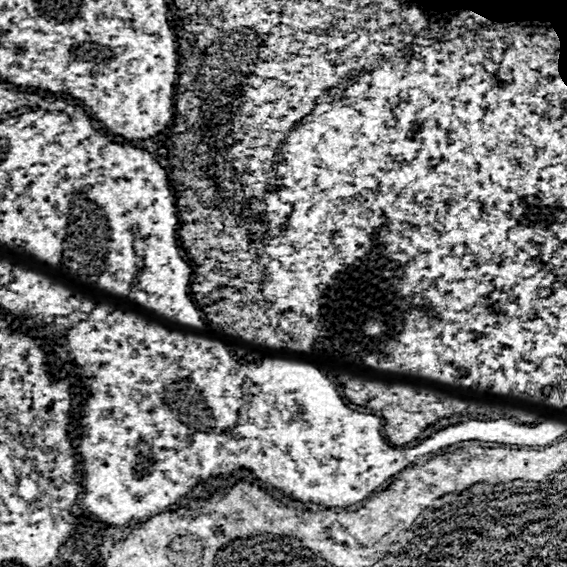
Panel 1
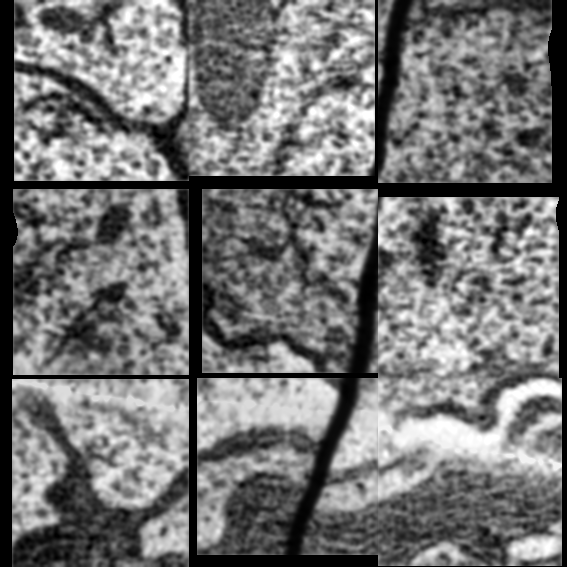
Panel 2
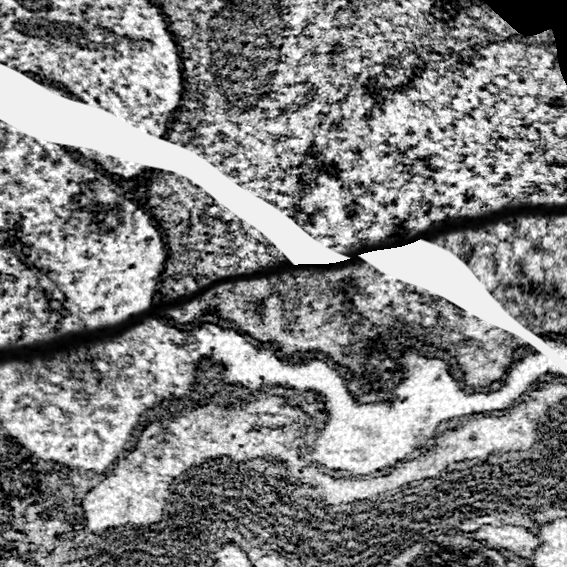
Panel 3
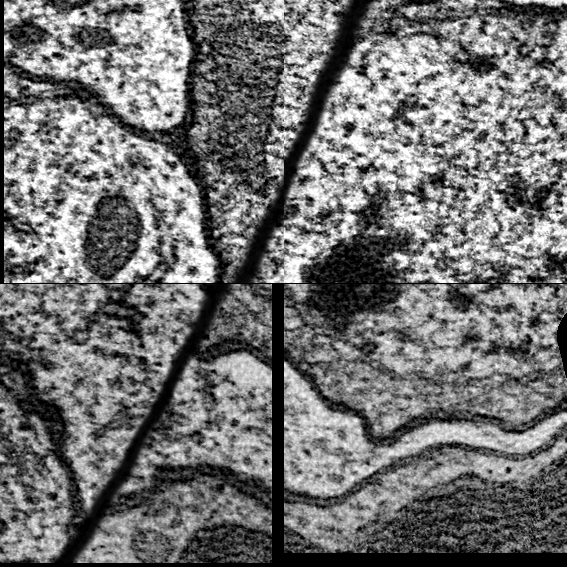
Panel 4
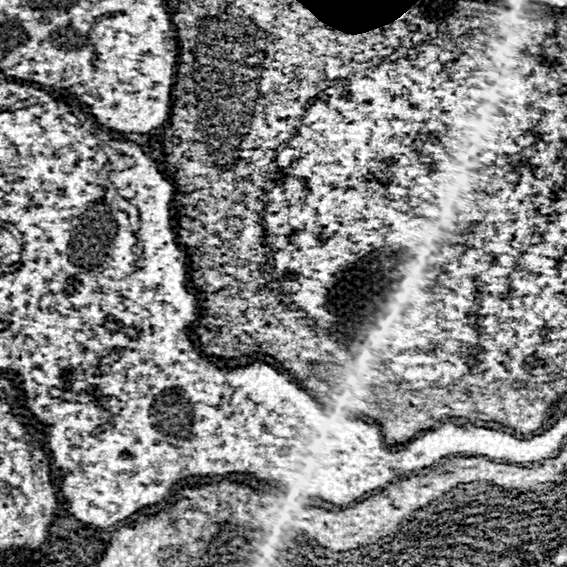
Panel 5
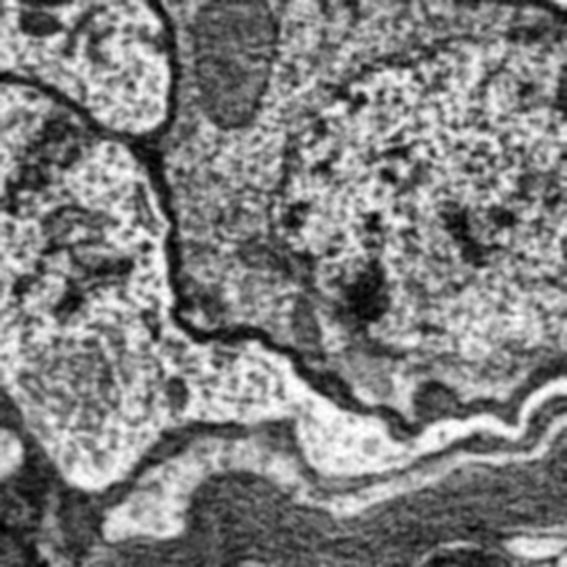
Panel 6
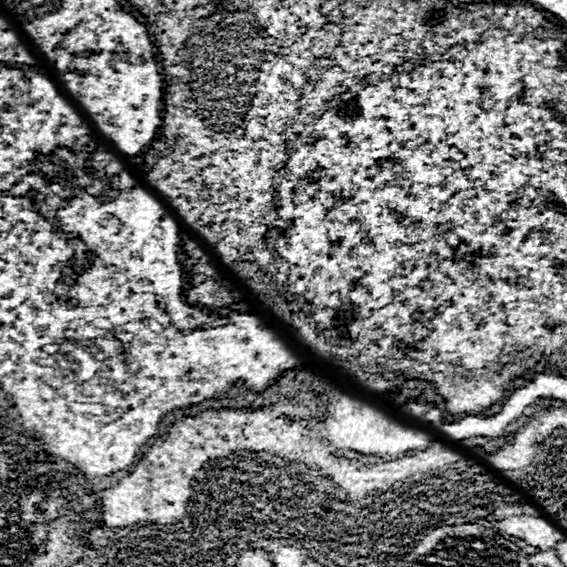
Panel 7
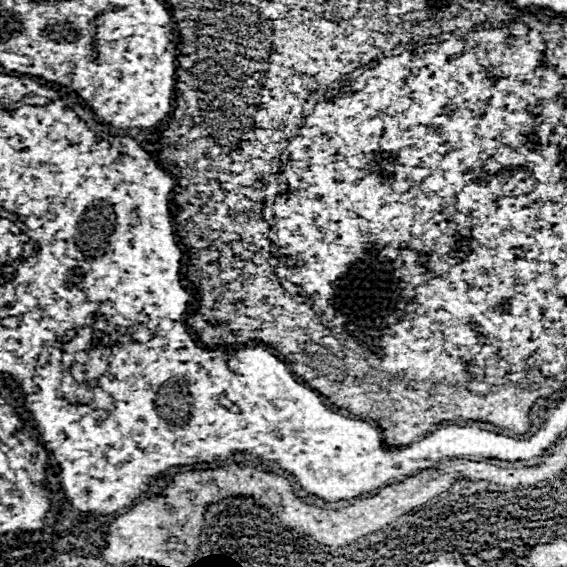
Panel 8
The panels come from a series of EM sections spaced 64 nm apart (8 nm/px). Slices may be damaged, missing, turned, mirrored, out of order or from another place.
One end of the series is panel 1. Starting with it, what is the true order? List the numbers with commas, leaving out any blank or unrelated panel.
1, 4, 5, 8, 2, 6, 7, 3

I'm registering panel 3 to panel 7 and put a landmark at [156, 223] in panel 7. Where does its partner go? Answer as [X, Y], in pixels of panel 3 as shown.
[141, 267]

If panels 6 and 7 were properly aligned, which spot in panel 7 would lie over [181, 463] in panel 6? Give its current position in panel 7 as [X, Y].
[190, 453]

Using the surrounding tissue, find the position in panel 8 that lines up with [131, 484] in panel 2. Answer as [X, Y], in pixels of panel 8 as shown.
[97, 478]

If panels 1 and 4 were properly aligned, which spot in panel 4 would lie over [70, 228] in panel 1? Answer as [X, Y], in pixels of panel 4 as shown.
[94, 212]

